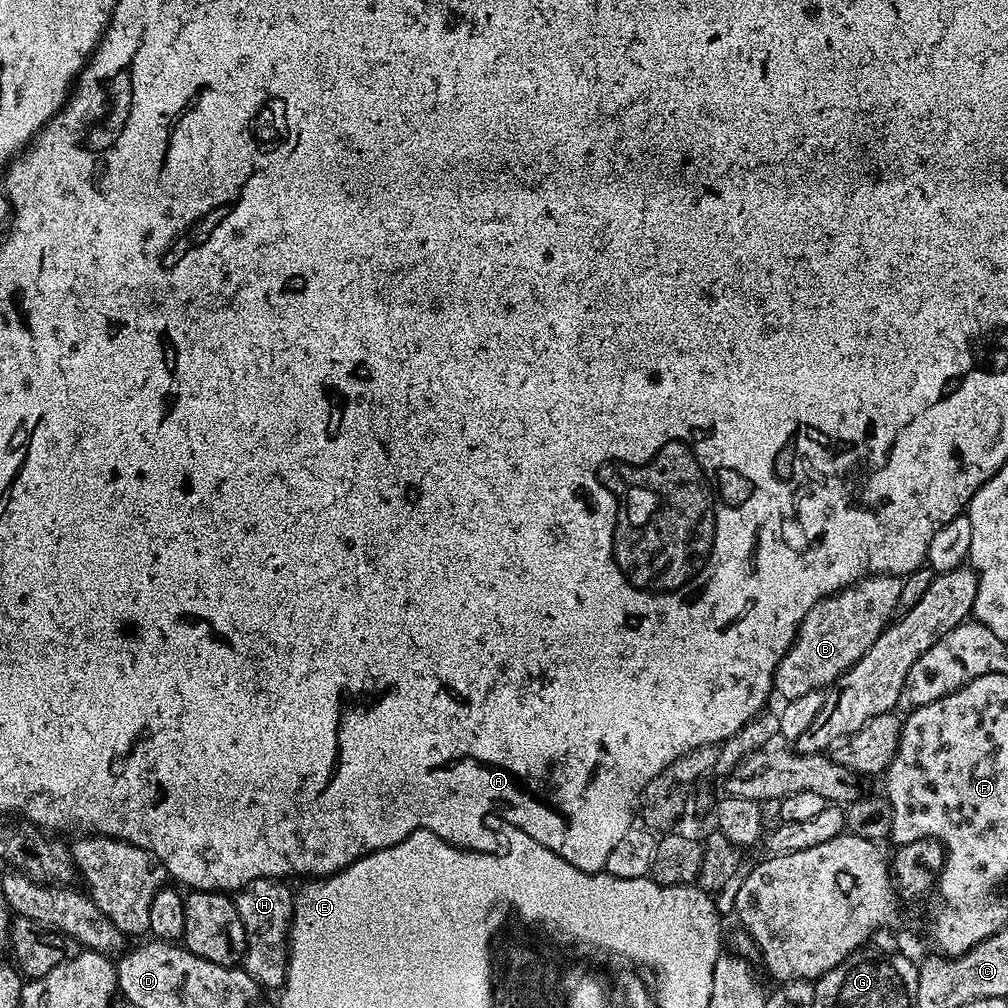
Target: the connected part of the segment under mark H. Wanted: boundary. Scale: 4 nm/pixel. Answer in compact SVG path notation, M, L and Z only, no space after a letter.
M258 878L234 896L238 918L242 918L242 926L246 930L246 950L242 967L261 989L283 988L288 973L288 937L292 931L294 892L286 885L284 880Z

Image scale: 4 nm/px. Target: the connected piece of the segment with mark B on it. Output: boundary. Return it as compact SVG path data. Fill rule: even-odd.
M866 576L857 580L849 588L843 588L824 600L820 600L806 614L796 632L796 641L786 650L782 662L778 662L772 687L775 695L781 696L781 701L787 702L794 698L802 698L802 694L810 694L810 690L824 690L835 684L847 668L852 668L870 646L883 634L885 628L892 623L894 613L901 597L903 579L898 576Z

